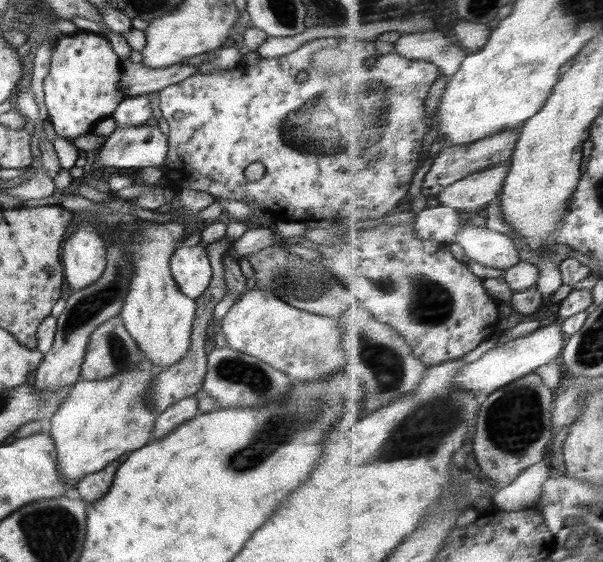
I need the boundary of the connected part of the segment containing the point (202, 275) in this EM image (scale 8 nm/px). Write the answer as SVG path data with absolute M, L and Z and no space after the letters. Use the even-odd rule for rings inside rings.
M177 246L169 259L169 270L177 282L177 288L187 298L197 300L209 287L213 277L207 246Z

